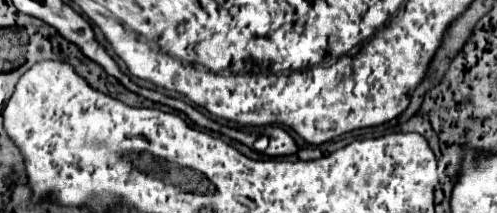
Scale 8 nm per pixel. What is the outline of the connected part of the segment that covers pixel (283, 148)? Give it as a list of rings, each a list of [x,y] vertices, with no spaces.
[[[278,125],[266,127],[266,135],[270,137],[270,145],[266,149],[266,155],[270,155],[270,157],[286,157],[286,155],[294,155],[298,151],[294,139],[282,127],[278,127]]]

